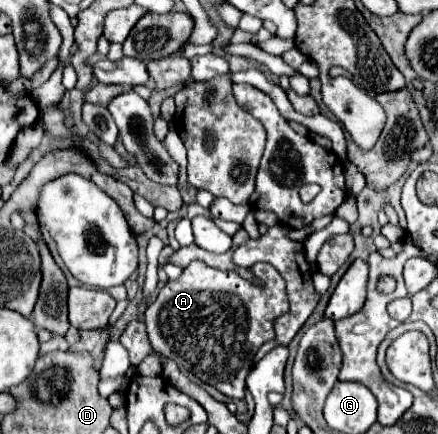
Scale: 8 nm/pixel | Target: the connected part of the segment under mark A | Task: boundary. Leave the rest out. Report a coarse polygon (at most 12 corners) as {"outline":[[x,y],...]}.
{"outline":[[193,261],[143,313],[155,351],[231,399],[289,309],[273,265]]}

